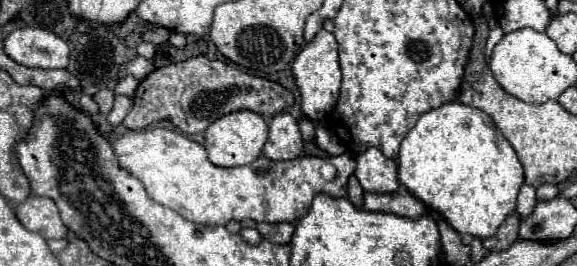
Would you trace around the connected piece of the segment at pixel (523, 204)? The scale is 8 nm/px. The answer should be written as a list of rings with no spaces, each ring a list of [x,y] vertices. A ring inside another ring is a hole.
[[[524,185],[520,189],[520,193],[518,193],[518,207],[516,207],[516,211],[524,219],[524,217],[528,217],[528,213],[532,213],[534,205],[536,205],[536,189],[532,185]]]

